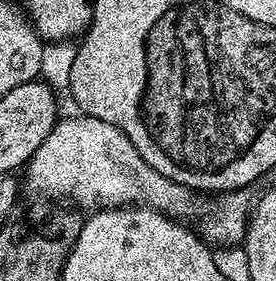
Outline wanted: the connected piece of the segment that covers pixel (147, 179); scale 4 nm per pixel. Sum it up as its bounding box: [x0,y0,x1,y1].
[24,117,252,247]

